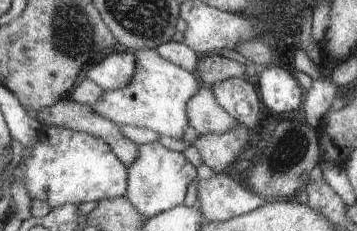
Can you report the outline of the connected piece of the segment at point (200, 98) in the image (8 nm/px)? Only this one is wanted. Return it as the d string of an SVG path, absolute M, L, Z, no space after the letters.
M201 84L199 92L188 100L186 113L189 125L196 129L199 135L221 134L240 124L222 109L214 99L213 91L204 84Z

